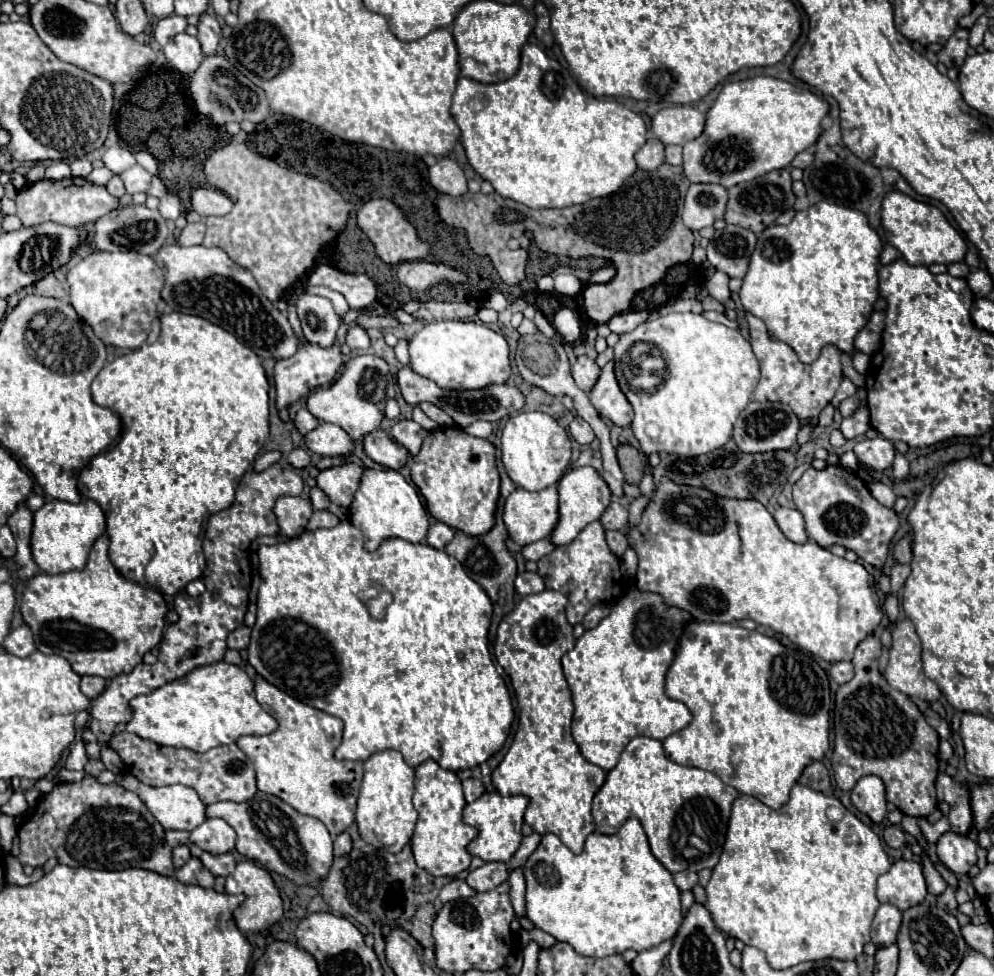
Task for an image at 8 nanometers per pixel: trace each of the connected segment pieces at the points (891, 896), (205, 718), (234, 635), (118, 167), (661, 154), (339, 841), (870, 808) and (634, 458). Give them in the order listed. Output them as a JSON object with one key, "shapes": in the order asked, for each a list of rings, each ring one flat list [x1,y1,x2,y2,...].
{"shapes":[[[897,860,891,870,881,874,877,880,877,898,907,910,921,904,927,894,927,882,923,876,923,866,913,860]],[[219,662,203,668,195,668,183,678,167,682,151,694,131,700,133,718,127,724,127,732,151,740,161,746,189,748,195,752,207,752,221,744,233,744,241,736,265,736,277,730,277,720,267,714,255,700,253,680,239,666]],[[241,626,235,632,231,632,231,636,227,636,227,646,233,650,245,650,249,644,249,636,251,636,251,630,247,626]],[[109,148,105,154,103,154,103,164,115,172,115,174,121,174,125,172,127,168,135,166,135,156,131,152,127,152,125,148]],[[649,138,645,142,645,146,635,154,635,160,637,160,637,166,641,170,655,170,659,168,663,162,665,162,665,146,659,138]],[[343,832,335,838,335,856,347,856,347,852,351,852,351,838,347,832]],[[863,776,851,790,851,802,861,812,867,814,873,822,881,822,887,814,885,784,879,776]],[[621,444,617,448,617,458,619,458,627,484,639,484,643,478,643,458,641,458,639,450,635,446]]]}

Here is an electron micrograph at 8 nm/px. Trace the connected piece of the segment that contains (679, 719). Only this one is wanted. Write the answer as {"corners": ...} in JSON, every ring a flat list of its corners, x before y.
{"corners":[[637,586,623,596,595,628,585,630,585,634,575,642,575,648,563,656,563,672,573,692,575,716,573,716,573,738,581,748,581,754,591,762,609,772,623,748,635,736,649,736,655,740,665,740,667,736,683,730,691,722,691,712,683,702,671,700,665,694,665,674,673,664,683,628,695,620,689,612,669,606,659,594,643,592]]}

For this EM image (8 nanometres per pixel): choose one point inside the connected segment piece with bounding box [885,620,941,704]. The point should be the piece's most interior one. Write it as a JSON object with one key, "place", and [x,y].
{"place":[905,671]}

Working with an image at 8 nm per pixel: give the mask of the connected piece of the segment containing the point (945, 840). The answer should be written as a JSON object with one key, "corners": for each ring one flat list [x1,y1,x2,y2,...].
{"corners":[[945,832,937,842,937,856,953,874,967,874,977,862,977,842,969,836]]}

